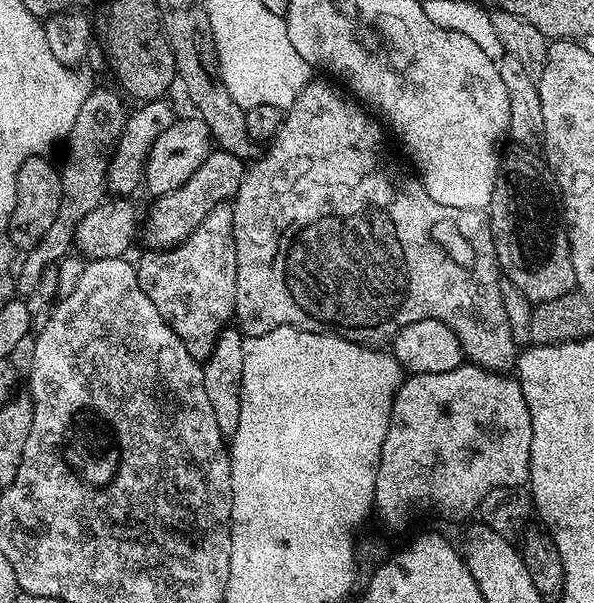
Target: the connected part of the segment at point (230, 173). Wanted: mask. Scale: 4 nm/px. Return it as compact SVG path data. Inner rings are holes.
M219 150L209 151L207 158L194 170L194 174L185 184L178 186L178 190L170 190L170 194L155 197L151 202L152 209L148 212L148 221L142 224L142 240L148 243L152 250L161 248L175 248L198 226L202 226L202 218L214 210L214 206L231 201L240 189L240 183L244 181L246 171L245 161L238 159L234 154Z

